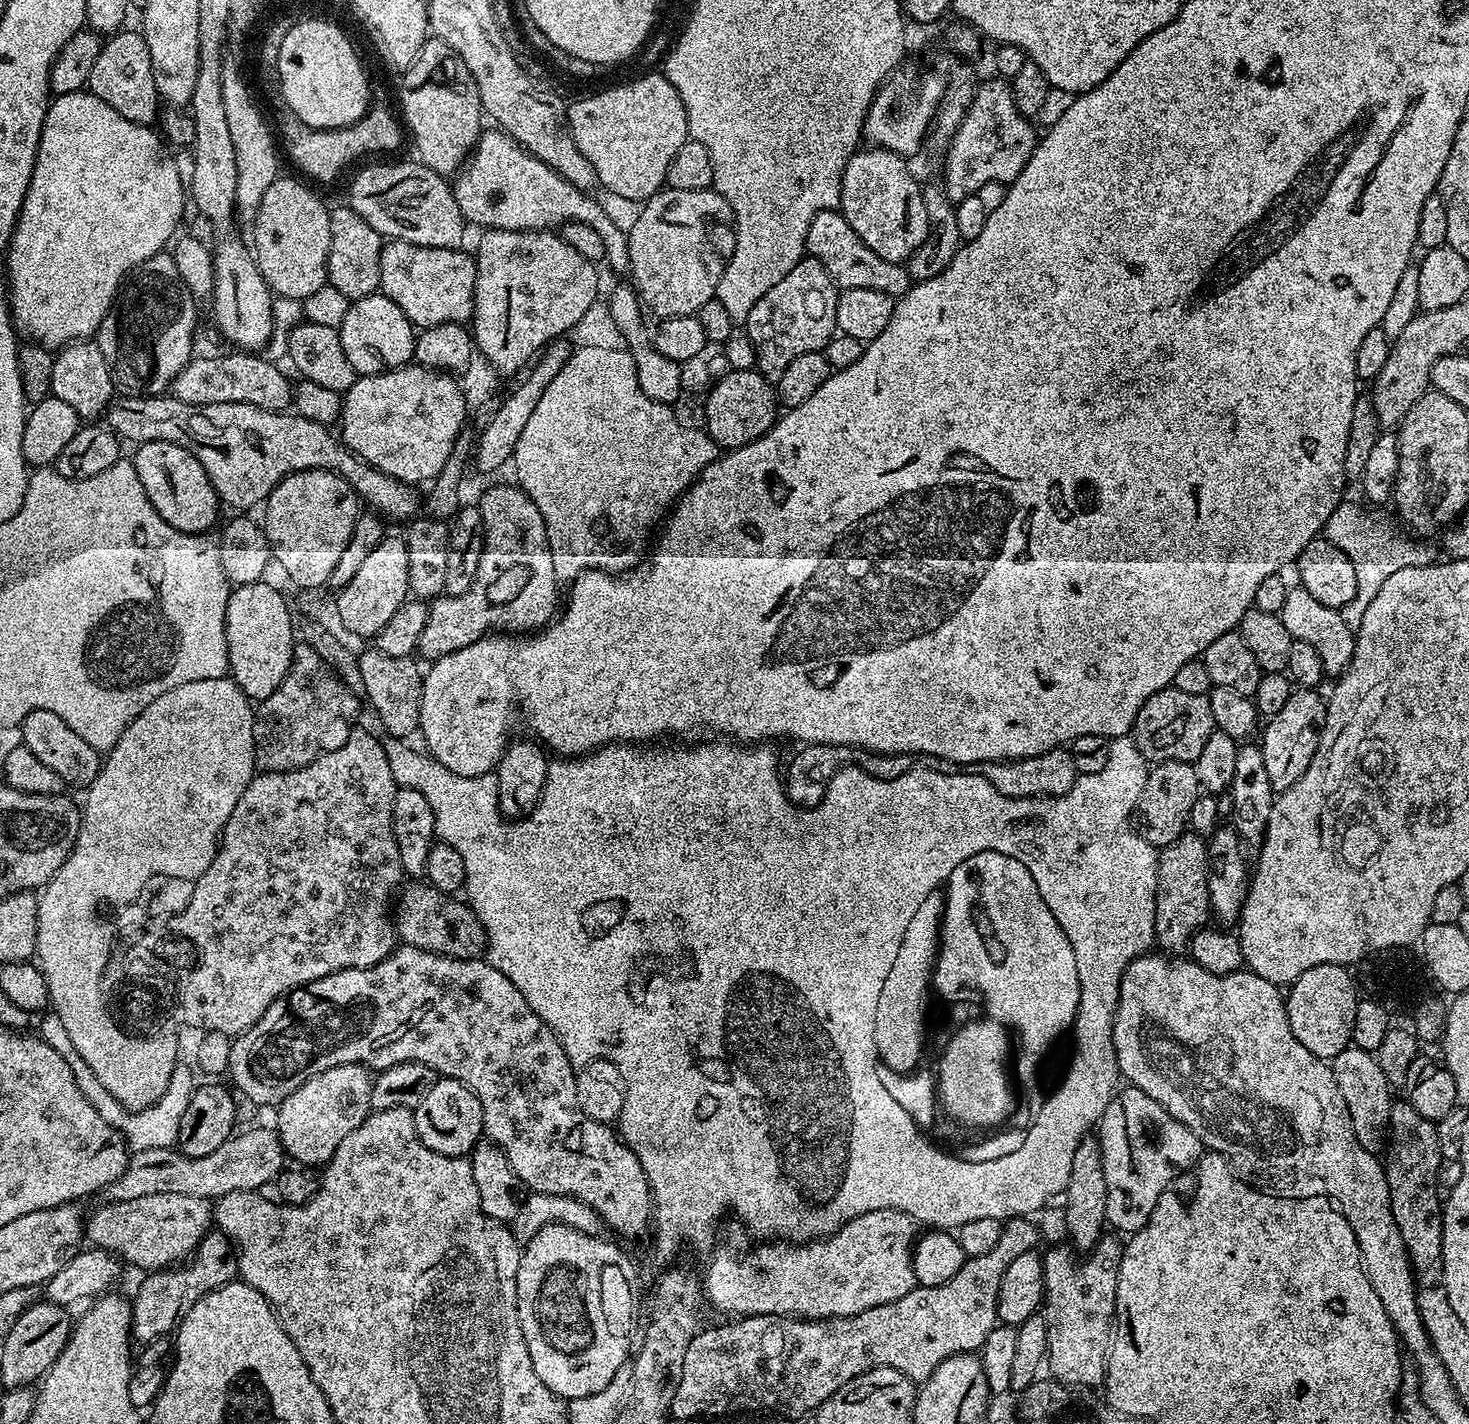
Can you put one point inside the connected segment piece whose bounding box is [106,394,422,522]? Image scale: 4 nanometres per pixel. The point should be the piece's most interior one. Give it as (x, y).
(247, 452)

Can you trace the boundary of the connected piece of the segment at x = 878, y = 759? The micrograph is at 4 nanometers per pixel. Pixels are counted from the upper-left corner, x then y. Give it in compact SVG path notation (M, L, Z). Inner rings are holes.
M806 744L799 749L801 752L788 764L788 772L783 773L784 790L792 803L800 808L813 808L820 804L824 797L824 788L832 779L832 775L839 768L846 768L852 765L866 770L866 774L874 774L874 778L893 780L904 772L909 772L914 767L914 760L911 755L886 756L883 752L866 752L862 748L848 748L844 744ZM816 784L820 784L816 788Z

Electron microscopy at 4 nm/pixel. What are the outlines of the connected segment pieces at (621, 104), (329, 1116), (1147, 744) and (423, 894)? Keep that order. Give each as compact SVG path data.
M663 74L640 76L629 84L616 84L605 92L596 92L593 96L584 96L567 105L568 129L574 138L574 146L582 150L582 158L594 166L597 185L608 192L613 192L620 200L643 202L665 187L670 162L674 154L688 141L688 123L686 110L678 90Z
M339 1064L330 1066L330 1070L322 1070L294 1094L290 1094L275 1109L275 1131L280 1137L285 1153L292 1156L300 1166L323 1166L334 1154L334 1150L346 1138L346 1134L354 1134L358 1126L373 1111L372 1081L373 1073L362 1064Z
M1169 686L1151 696L1142 710L1138 710L1138 718L1132 725L1130 735L1149 762L1177 760L1191 764L1198 758L1198 754L1202 754L1206 738L1210 738L1214 731L1217 731L1217 726L1208 696L1185 694L1183 690Z
M427 882L405 883L394 904L397 937L403 943L414 946L418 950L437 952L459 960L474 960L483 957L488 936L484 932L482 922L463 899L456 899L460 898L440 892Z

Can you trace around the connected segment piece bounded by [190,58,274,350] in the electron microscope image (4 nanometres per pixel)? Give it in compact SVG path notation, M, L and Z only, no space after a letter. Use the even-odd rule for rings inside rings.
M208 58L201 59L200 69L198 70L198 82L194 85L194 98L192 99L190 105L190 115L192 121L194 122L194 138L192 139L190 145L190 151L192 151L192 184L190 180L190 200L196 203L196 208L205 216L206 219L212 223L212 232L216 235L216 245L213 243L211 245L211 254L213 260L213 292L210 297L210 305L212 304L212 312L216 315L216 324L220 327L220 332L229 340L229 345L235 346L240 350L260 350L267 345L269 338L272 337L272 302L274 299L274 293L271 288L269 288L267 282L262 278L262 274L258 270L256 265L256 257L250 251L249 245L244 244L242 241L236 237L237 225L234 223L234 217L236 215L236 191L238 190L238 166L234 162L234 142L230 139L230 125L226 122L226 106L222 103L222 74L220 69L222 67L221 61L208 60Z

